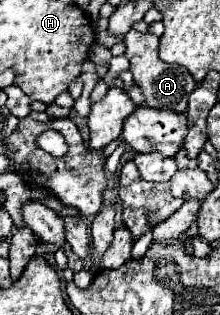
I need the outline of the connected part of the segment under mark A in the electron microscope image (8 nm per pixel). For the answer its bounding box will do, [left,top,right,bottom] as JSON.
[123,30,197,112]

